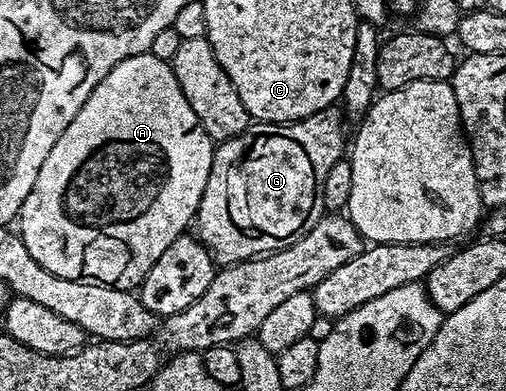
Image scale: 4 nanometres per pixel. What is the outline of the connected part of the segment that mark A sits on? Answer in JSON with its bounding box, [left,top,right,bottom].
[17,53,217,291]

